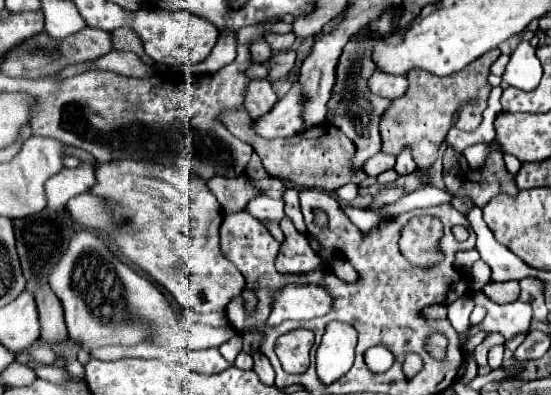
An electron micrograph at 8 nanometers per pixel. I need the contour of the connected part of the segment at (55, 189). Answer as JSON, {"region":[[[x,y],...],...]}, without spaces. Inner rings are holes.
{"region":[[[84,163],[84,167],[80,169],[64,169],[62,173],[46,181],[48,209],[64,209],[70,197],[90,191],[94,185],[96,177],[94,177],[94,167],[90,163]]]}

